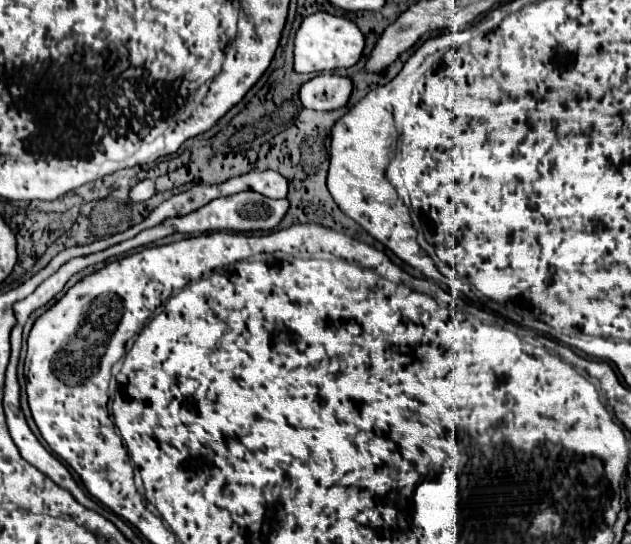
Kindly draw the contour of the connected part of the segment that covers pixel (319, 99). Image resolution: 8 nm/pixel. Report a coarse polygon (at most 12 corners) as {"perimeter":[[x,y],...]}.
{"perimeter":[[318,74],[300,88],[304,108],[338,110],[352,80]]}

